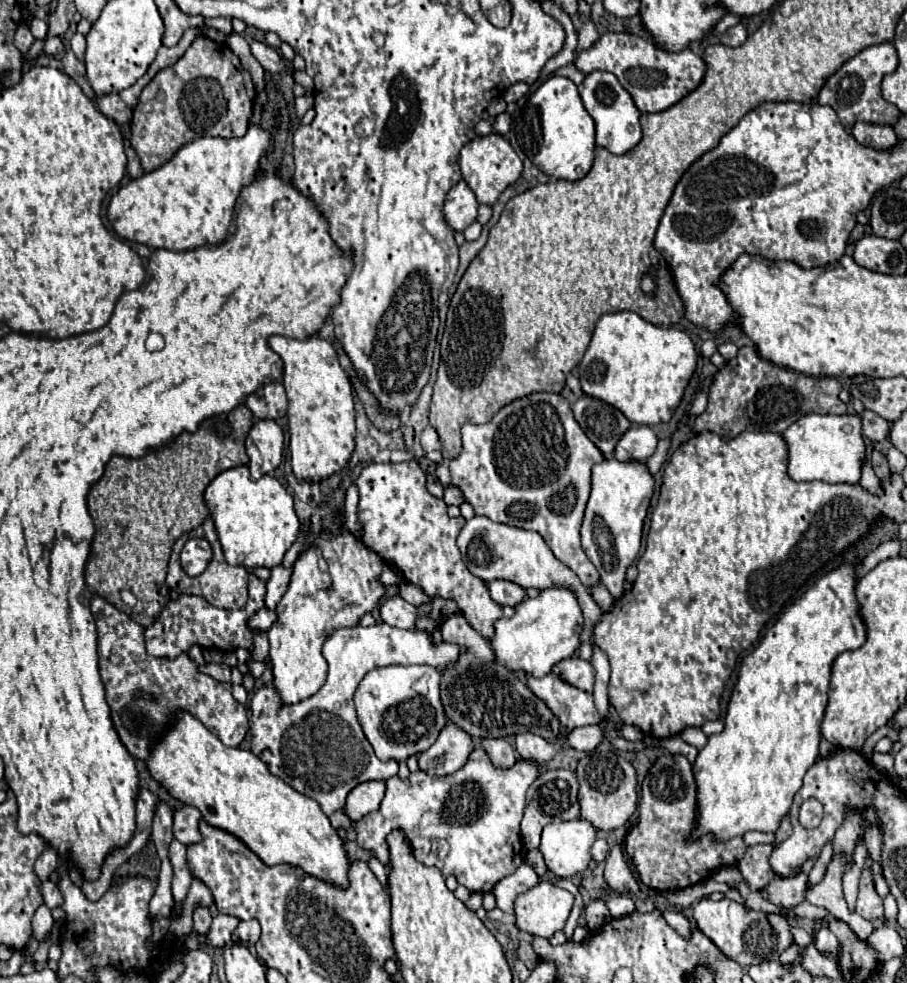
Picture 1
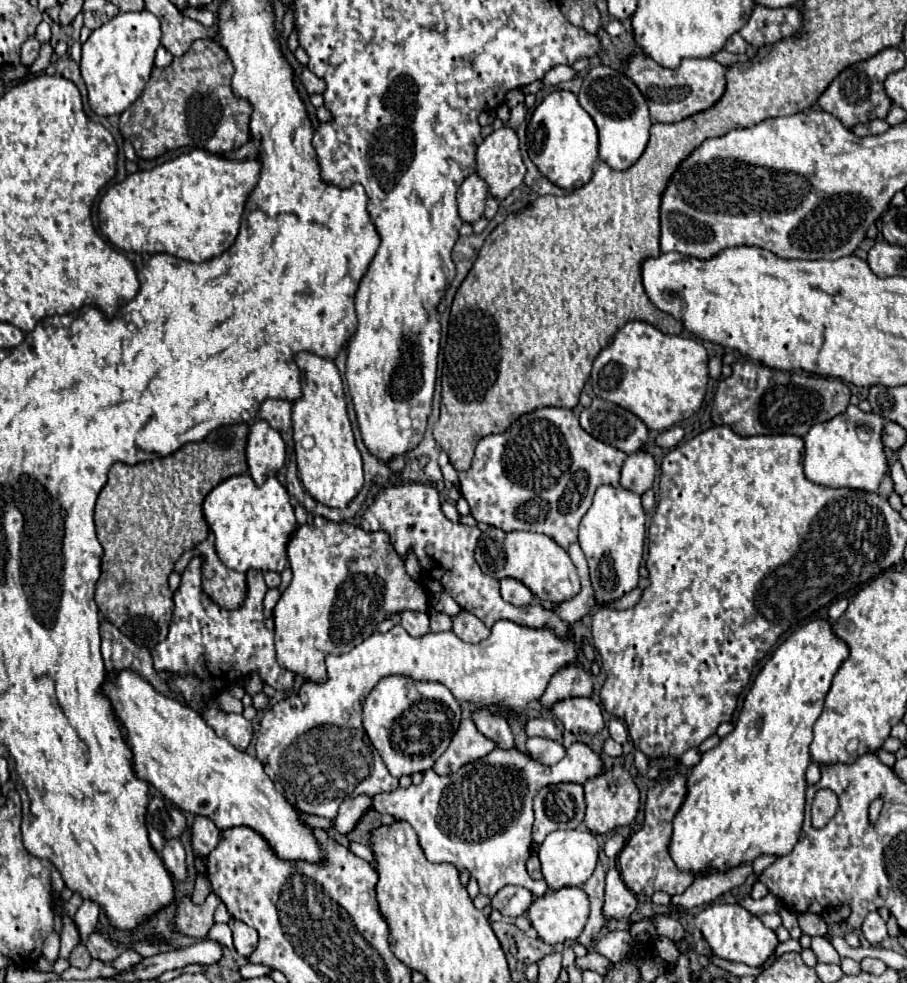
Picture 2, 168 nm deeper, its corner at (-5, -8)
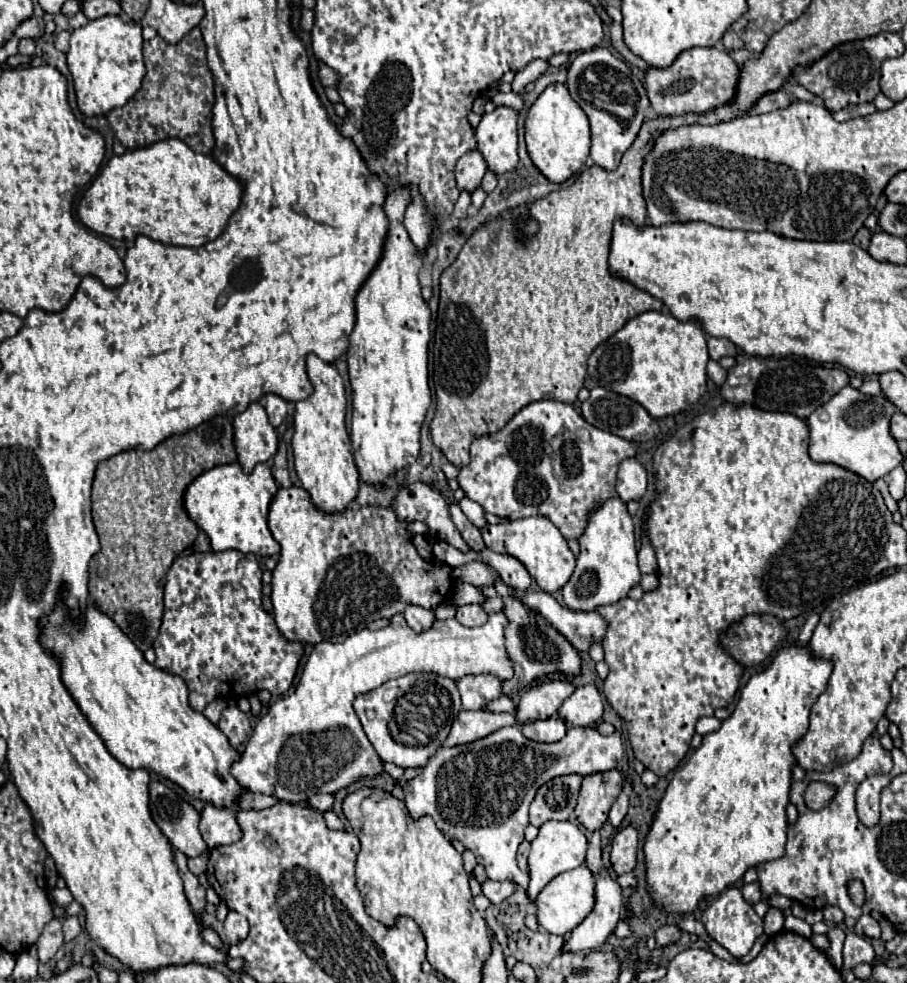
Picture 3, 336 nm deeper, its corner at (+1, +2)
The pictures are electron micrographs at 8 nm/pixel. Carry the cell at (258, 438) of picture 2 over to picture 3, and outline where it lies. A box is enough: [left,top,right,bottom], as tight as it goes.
[234,403,276,473]

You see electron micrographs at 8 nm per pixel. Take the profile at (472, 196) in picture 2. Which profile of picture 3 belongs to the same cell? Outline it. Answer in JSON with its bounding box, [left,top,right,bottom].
[454,151,486,193]

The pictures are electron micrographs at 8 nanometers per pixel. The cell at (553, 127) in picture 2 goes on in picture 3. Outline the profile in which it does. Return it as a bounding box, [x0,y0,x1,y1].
[524,83,590,183]

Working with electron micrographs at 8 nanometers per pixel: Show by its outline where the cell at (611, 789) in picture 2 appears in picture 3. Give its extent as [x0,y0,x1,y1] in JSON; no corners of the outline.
[576,769,624,831]

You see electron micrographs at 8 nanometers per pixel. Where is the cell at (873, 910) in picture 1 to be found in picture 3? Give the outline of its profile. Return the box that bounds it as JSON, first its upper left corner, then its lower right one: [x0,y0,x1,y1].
[854,913,880,938]

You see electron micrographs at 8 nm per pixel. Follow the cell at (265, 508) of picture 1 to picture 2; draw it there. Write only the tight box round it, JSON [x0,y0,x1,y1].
[202,473,296,573]

